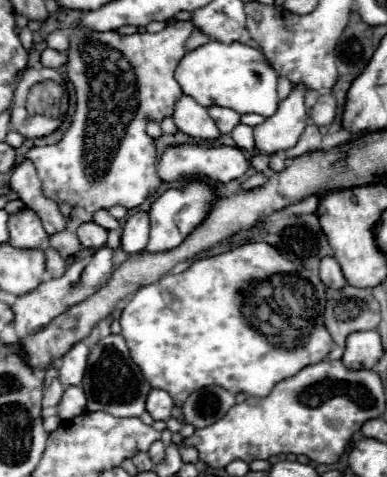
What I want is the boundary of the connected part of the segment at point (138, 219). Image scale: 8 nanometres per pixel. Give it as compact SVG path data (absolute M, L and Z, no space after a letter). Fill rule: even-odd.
M138 210L136 214L128 216L122 226L122 248L128 254L142 252L148 244L148 230L150 230L148 212Z

